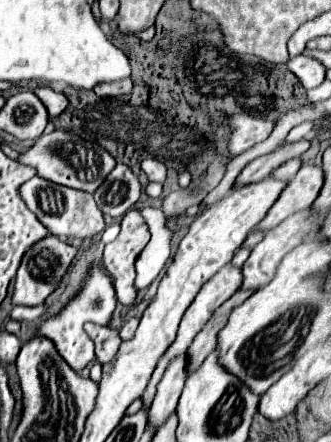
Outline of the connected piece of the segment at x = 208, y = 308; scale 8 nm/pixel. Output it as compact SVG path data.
M228 263L226 267L222 267L222 271L218 271L214 277L210 277L210 279L202 285L202 291L200 291L200 293L196 295L196 299L190 303L190 307L186 309L186 313L184 313L184 317L182 317L182 321L180 321L176 341L170 345L170 349L168 349L168 351L164 353L164 357L160 359L160 363L158 363L156 371L152 373L152 379L150 379L150 383L148 383L148 387L146 387L146 391L144 391L144 397L142 397L144 407L150 407L150 403L152 403L152 399L154 399L156 385L158 385L158 381L160 381L160 377L162 377L162 371L166 369L166 363L168 363L174 355L178 355L178 353L186 353L186 351L188 351L188 347L190 347L192 339L194 339L194 337L196 337L196 333L206 325L206 321L208 321L208 319L210 319L210 315L216 311L216 307L220 307L226 299L230 299L230 297L240 289L240 285L242 285L242 269L234 267L232 263Z

